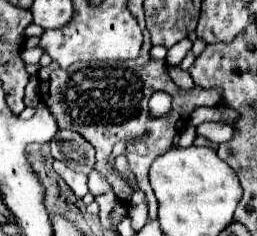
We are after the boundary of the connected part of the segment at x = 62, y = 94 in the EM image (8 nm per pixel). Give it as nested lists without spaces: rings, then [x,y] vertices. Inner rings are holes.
[[[144,32],[144,44],[140,50],[140,56],[136,60],[122,60],[122,62],[78,62],[70,66],[68,70],[62,70],[56,62],[48,64],[46,68],[40,68],[38,80],[40,80],[40,94],[42,102],[48,106],[52,116],[56,118],[58,128],[68,128],[78,132],[82,138],[86,138],[94,150],[96,150],[96,163],[94,170],[97,170],[102,178],[108,180],[108,184],[122,192],[122,186],[114,186],[118,182],[112,178],[114,174],[108,168],[108,156],[112,152],[112,146],[120,140],[128,142],[128,168],[132,170],[138,188],[146,194],[148,200],[148,214],[150,218],[156,218],[156,196],[148,182],[148,168],[150,164],[164,154],[172,146],[172,138],[178,132],[178,126],[184,126],[192,114],[194,108],[200,106],[218,106],[222,102],[222,94],[218,90],[204,90],[200,86],[194,86],[190,90],[180,90],[164,72],[164,62],[156,62],[150,58],[150,34]],[[162,82],[162,90],[172,94],[172,110],[152,120],[148,116],[148,98],[154,92],[154,84]]]

